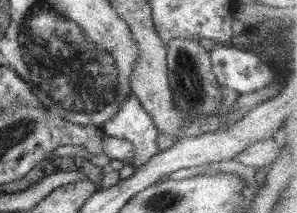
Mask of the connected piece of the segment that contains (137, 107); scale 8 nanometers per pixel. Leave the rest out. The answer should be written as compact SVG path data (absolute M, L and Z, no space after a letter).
M132 93L121 102L117 112L109 120L101 122L99 127L103 134L125 139L132 144L132 156L128 161L134 169L158 154L155 145L158 132L154 121Z

